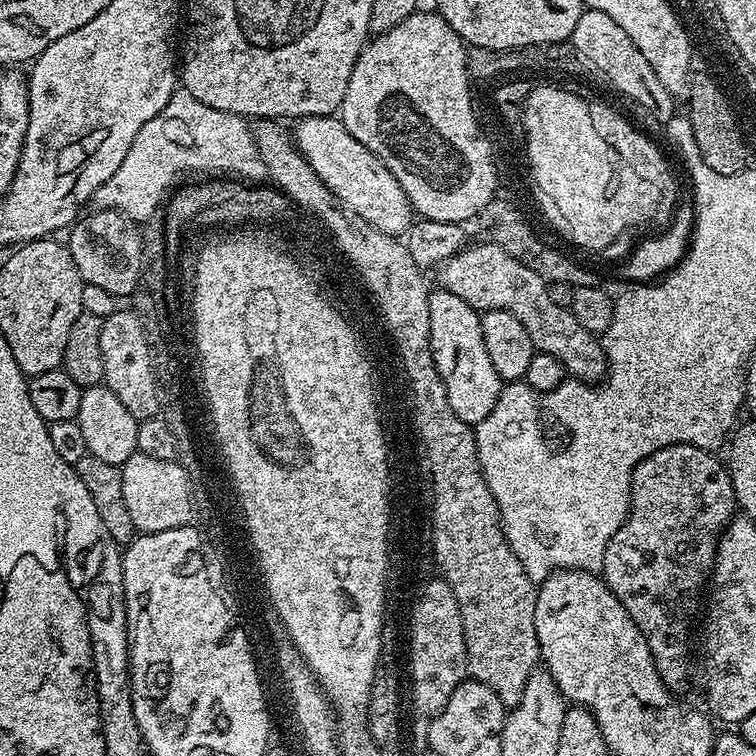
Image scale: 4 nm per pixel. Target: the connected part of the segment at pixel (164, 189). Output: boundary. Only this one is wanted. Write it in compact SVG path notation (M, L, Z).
M177 90L166 102L166 110L138 130L122 166L94 190L91 207L97 212L116 210L141 226L147 225L147 220L161 211L176 179L187 172L233 172L233 177L248 182L260 182L266 176L253 129L245 117L214 110L206 102L198 102L194 94Z

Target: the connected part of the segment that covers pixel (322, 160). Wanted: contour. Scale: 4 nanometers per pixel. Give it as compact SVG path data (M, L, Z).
M335 115L306 116L295 125L295 144L306 162L313 167L318 178L338 196L358 218L366 218L370 226L386 234L400 238L407 233L414 219L412 204L406 198L406 190L386 170L386 166Z

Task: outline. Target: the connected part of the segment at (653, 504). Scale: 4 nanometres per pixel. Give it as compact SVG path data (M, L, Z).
M689 444L666 446L654 454L643 457L639 466L632 472L632 502L628 506L628 516L624 519L624 524L616 531L614 538L610 538L610 542L606 546L602 579L609 590L622 602L622 606L626 606L626 610L630 614L630 618L634 618L638 630L642 630L642 634L646 638L646 646L650 646L650 654L654 658L654 666L658 670L662 682L673 690L679 690L688 680L688 634L690 632L688 620L696 612L696 599L700 596L700 588L703 584L705 587L709 574L714 567L719 536L731 523L737 508L736 495L732 485L732 474L722 463L721 457L719 460L716 454L713 454L707 448L695 448Z

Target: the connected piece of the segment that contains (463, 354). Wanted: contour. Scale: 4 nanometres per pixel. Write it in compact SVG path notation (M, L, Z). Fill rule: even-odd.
M443 286L429 291L430 298L430 346L434 366L446 386L446 398L450 398L450 407L462 422L473 426L488 418L490 410L500 397L502 381L498 370L486 354L486 342L482 342L481 313L471 308L458 294L450 294Z

